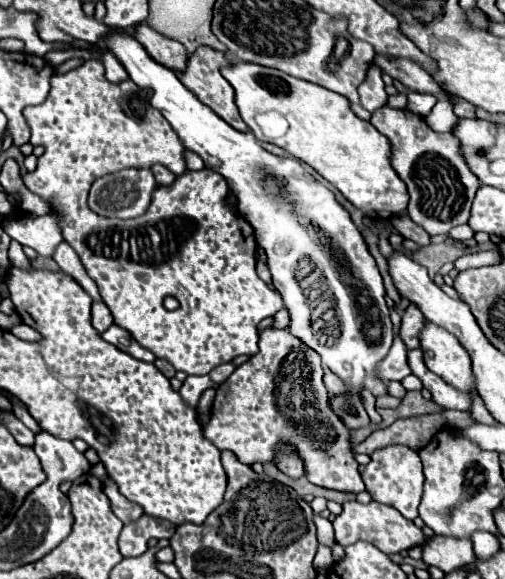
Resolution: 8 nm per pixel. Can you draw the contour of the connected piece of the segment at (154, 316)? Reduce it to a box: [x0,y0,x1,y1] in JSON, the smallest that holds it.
[23,60,284,375]

